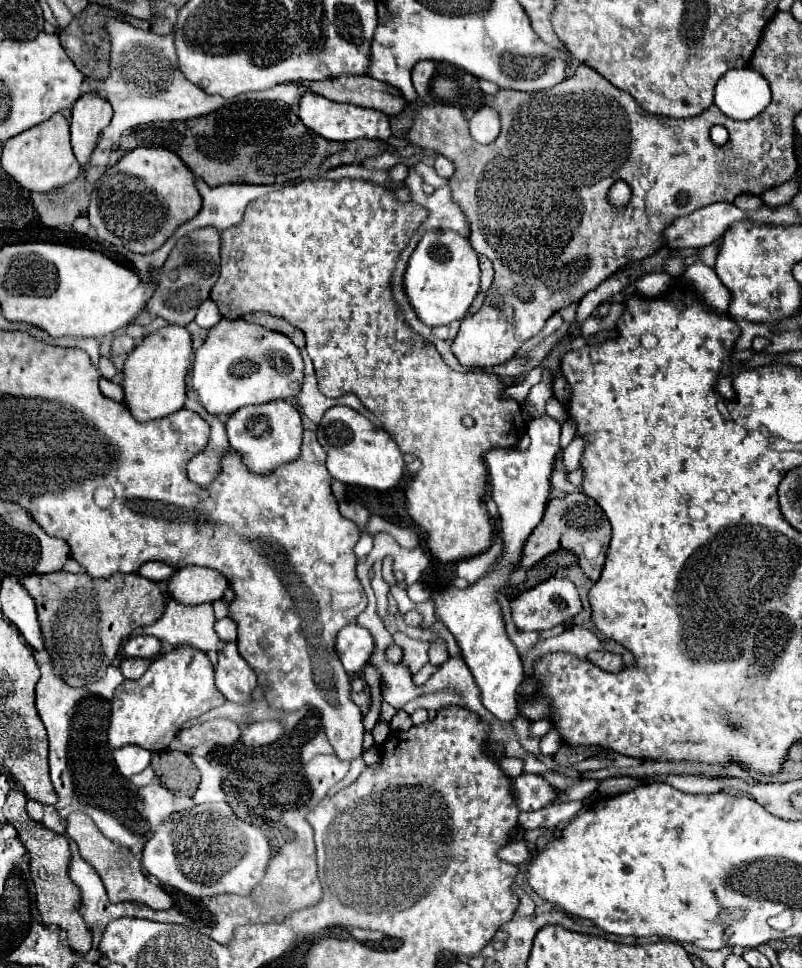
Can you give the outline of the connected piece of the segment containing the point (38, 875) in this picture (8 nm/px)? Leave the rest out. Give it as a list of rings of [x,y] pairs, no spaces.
[[[10,790],[8,800],[4,804],[4,816],[6,820],[18,830],[20,842],[30,852],[30,876],[36,886],[36,900],[38,900],[38,912],[44,926],[58,926],[68,932],[68,944],[74,952],[88,952],[92,946],[92,934],[86,928],[86,922],[80,916],[80,890],[68,876],[68,840],[62,834],[52,832],[44,824],[32,820],[26,812],[26,794],[20,790]]]

